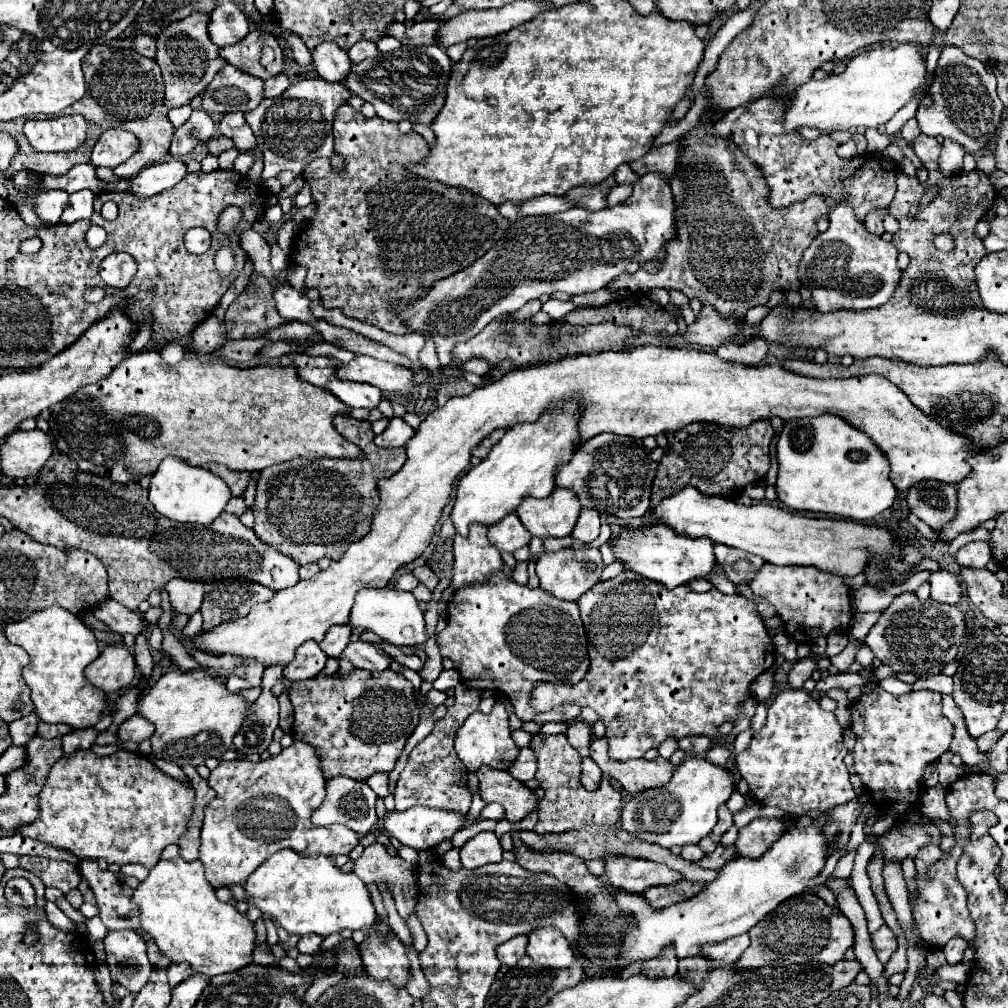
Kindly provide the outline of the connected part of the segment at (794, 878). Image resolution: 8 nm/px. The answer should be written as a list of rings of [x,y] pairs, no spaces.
[[[788,828],[784,836],[776,840],[760,860],[748,860],[742,856],[730,860],[722,868],[720,876],[710,882],[700,894],[662,910],[652,908],[642,894],[632,894],[612,886],[604,876],[604,888],[610,892],[618,910],[622,912],[620,918],[632,918],[620,930],[620,954],[614,958],[614,962],[624,968],[632,962],[650,960],[660,956],[660,952],[664,952],[668,944],[672,944],[678,960],[688,956],[702,956],[704,944],[724,942],[732,936],[748,932],[780,902],[790,896],[802,894],[806,890],[806,882],[824,868],[826,858],[828,846],[822,838],[822,828]]]

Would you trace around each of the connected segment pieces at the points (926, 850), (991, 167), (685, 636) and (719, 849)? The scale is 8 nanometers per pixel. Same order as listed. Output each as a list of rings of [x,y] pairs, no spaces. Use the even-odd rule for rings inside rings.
[[[924,846],[924,848],[918,852],[916,860],[914,860],[918,874],[920,874],[922,878],[928,878],[930,868],[936,864],[936,860],[940,860],[940,856],[942,856],[942,850],[940,850],[938,846]]]
[[[988,153],[976,159],[976,167],[985,174],[989,174],[996,169],[996,160],[993,153]]]
[[[626,570],[616,578],[594,584],[578,600],[578,608],[588,636],[590,668],[584,680],[576,684],[536,684],[532,688],[532,708],[536,712],[548,712],[560,704],[592,708],[606,724],[608,754],[618,762],[642,758],[650,748],[660,748],[668,738],[708,736],[714,744],[732,746],[734,738],[750,728],[758,706],[750,686],[776,660],[772,638],[754,602],[742,596],[726,596],[716,588],[700,594],[688,584],[668,590]],[[738,702],[746,706],[742,714],[736,712]],[[724,722],[734,722],[734,728],[730,734],[720,736],[718,726]]]
[[[716,846],[716,850],[712,854],[706,854],[698,864],[702,868],[710,868],[710,870],[720,870],[730,858],[734,858],[734,846],[724,848],[724,846]]]

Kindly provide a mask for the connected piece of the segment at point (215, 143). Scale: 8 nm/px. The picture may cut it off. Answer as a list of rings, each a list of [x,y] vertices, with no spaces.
[[[216,136],[216,138],[212,138],[212,140],[208,142],[208,150],[214,152],[214,154],[220,154],[220,152],[230,150],[230,148],[234,148],[234,144],[232,144],[232,140],[228,140],[226,136]]]

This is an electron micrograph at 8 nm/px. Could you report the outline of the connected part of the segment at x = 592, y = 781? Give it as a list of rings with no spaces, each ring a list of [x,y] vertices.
[[[584,758],[582,760],[582,774],[580,774],[580,780],[584,784],[586,790],[598,790],[600,786],[600,780],[602,780],[602,772],[600,768],[594,764],[592,758]]]

